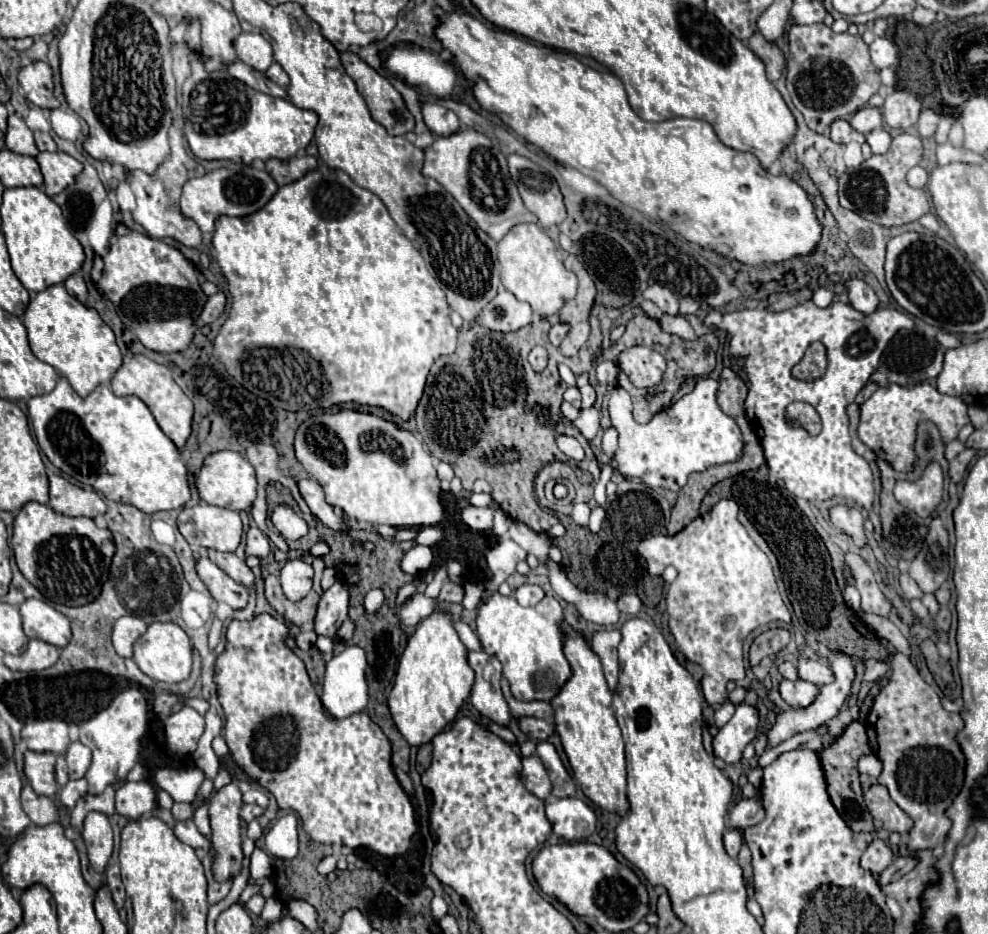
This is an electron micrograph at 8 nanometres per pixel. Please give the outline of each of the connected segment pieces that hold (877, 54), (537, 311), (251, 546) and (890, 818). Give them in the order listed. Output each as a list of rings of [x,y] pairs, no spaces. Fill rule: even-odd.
[[[878,37],[870,45],[870,59],[872,59],[876,69],[884,69],[884,67],[896,65],[898,63],[898,49],[896,49],[896,45],[890,39]]]
[[[520,223],[512,227],[506,237],[498,241],[498,261],[502,265],[500,279],[504,289],[508,289],[518,301],[528,303],[532,313],[538,317],[552,317],[560,313],[564,303],[574,299],[578,291],[576,275],[558,261],[556,243],[536,223]]]
[[[252,523],[248,529],[248,539],[246,539],[246,555],[256,555],[256,557],[268,557],[270,553],[270,541],[268,537]]]
[[[872,785],[866,793],[866,803],[876,821],[882,823],[886,831],[896,831],[896,833],[908,833],[912,829],[912,819],[892,801],[888,795],[888,789],[882,785]]]

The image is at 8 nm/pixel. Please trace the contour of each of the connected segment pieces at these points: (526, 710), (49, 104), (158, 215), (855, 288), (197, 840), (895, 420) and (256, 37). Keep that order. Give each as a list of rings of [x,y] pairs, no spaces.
[[[502,679],[502,693],[504,693],[506,703],[510,705],[512,717],[516,717],[516,719],[520,719],[520,717],[552,717],[554,715],[554,709],[546,701],[518,701],[518,699],[514,699],[506,679]]]
[[[34,61],[20,69],[18,81],[26,93],[26,99],[42,109],[60,107],[54,97],[54,75],[48,61]]]
[[[180,127],[170,129],[168,141],[170,141],[170,157],[162,165],[158,165],[158,169],[152,175],[148,175],[144,171],[132,171],[128,175],[128,185],[130,185],[132,193],[136,195],[136,203],[138,203],[136,209],[132,211],[132,215],[134,215],[134,221],[140,223],[148,231],[150,237],[158,237],[158,239],[172,237],[174,241],[178,241],[186,247],[198,247],[202,243],[202,233],[192,219],[188,219],[180,213],[178,199],[182,195],[182,185],[192,177],[204,175],[204,167],[186,153],[184,135],[182,135]]]
[[[850,279],[846,283],[846,287],[848,287],[848,297],[850,297],[850,303],[854,309],[858,309],[864,315],[870,315],[878,309],[878,297],[872,291],[872,287],[868,287],[864,281]]]
[[[186,819],[186,821],[178,821],[176,825],[174,825],[174,833],[176,833],[176,837],[182,841],[182,843],[186,843],[186,845],[190,845],[190,847],[202,847],[202,849],[210,849],[210,839],[206,839],[198,829],[196,829],[196,825],[194,825],[194,821],[192,819]]]
[[[922,383],[914,387],[900,387],[900,385],[886,385],[874,391],[874,395],[860,405],[860,425],[858,437],[862,443],[868,443],[882,459],[886,459],[896,471],[908,473],[914,469],[916,463],[916,427],[920,421],[932,421],[942,435],[944,443],[950,443],[958,437],[958,431],[970,423],[966,415],[966,405],[960,397],[950,397],[938,393],[936,387]]]
[[[242,31],[234,41],[234,49],[238,53],[238,59],[256,71],[264,73],[274,63],[272,45],[260,33]]]

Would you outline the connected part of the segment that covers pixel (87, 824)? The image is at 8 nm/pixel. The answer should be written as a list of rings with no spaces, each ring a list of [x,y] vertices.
[[[96,811],[88,813],[84,819],[82,837],[88,847],[88,859],[92,869],[98,873],[104,873],[114,849],[114,837],[112,837],[112,827],[108,817]]]

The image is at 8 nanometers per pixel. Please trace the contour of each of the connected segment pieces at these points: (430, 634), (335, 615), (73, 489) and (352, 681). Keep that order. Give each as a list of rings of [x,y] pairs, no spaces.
[[[434,611],[418,623],[398,663],[396,681],[388,697],[398,731],[410,745],[430,743],[436,733],[454,721],[460,705],[470,695],[472,683],[474,671],[468,665],[468,649],[454,629],[452,613]]]
[[[336,581],[330,589],[324,591],[318,603],[318,613],[314,621],[316,635],[326,635],[334,639],[346,617],[348,617],[348,587]]]
[[[62,475],[50,477],[50,507],[68,517],[90,517],[106,513],[106,503],[96,491],[72,485]]]
[[[352,645],[340,655],[334,655],[326,665],[324,677],[324,707],[338,719],[360,713],[368,705],[368,685],[366,685],[366,655],[364,649]]]

